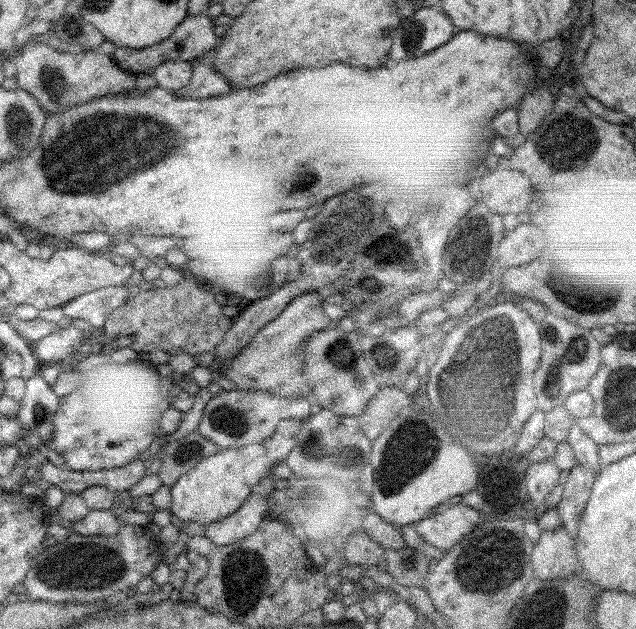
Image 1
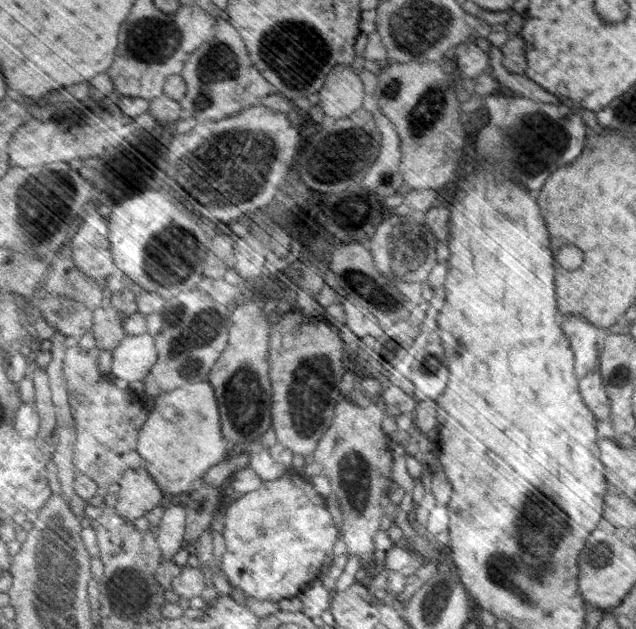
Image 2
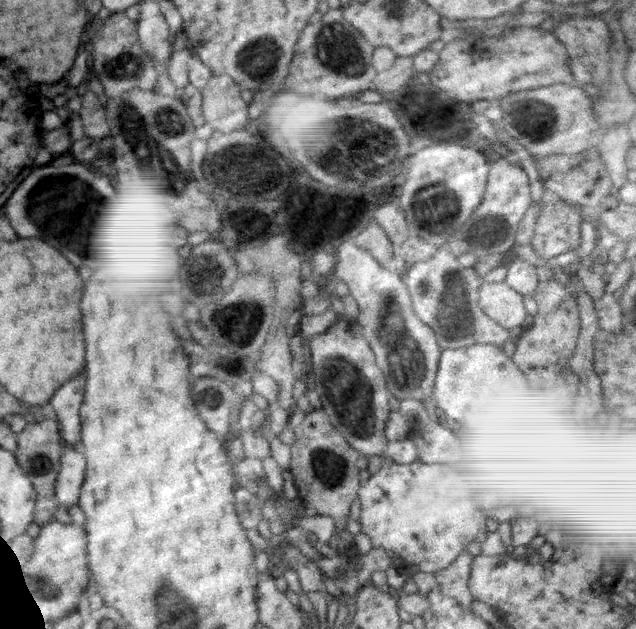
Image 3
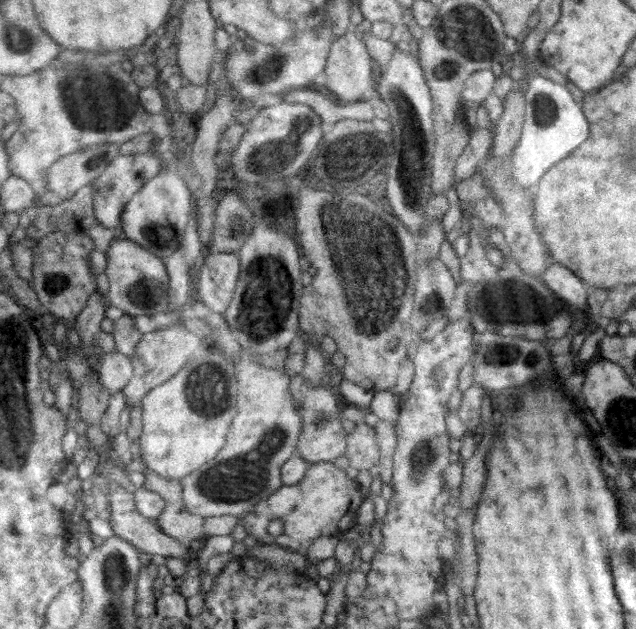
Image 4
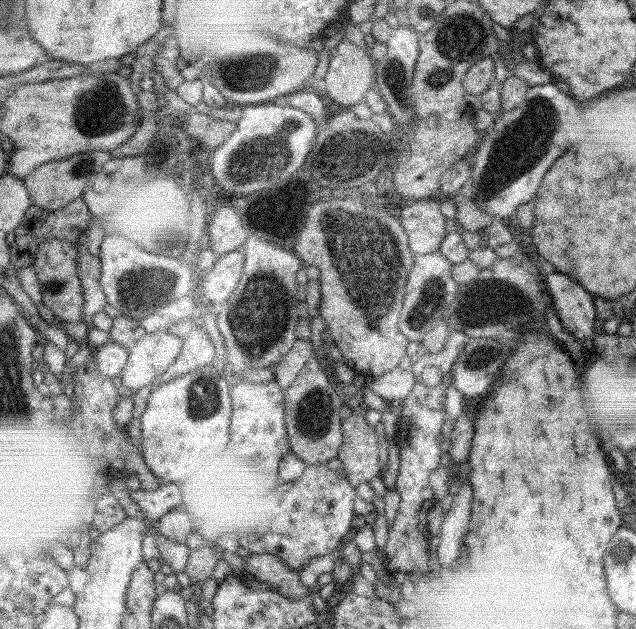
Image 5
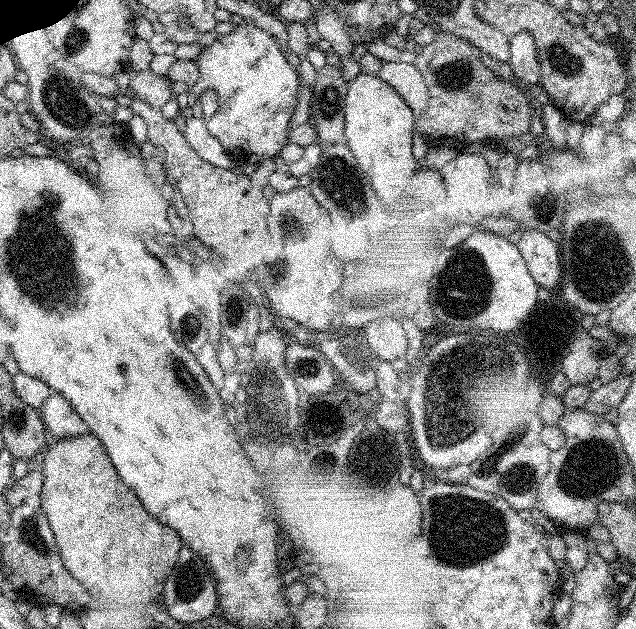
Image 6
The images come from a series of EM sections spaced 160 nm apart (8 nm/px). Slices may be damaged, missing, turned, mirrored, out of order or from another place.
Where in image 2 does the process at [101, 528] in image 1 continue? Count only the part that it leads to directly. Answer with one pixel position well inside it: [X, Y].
[169, 534]

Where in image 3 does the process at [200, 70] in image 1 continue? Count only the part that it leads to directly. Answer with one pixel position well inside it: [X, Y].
[66, 401]

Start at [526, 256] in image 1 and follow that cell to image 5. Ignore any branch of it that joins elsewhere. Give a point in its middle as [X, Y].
[350, 73]

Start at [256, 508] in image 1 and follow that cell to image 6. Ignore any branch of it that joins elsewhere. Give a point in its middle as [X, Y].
[406, 79]

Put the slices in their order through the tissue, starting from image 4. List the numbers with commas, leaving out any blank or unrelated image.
4, 5, 3, 2, 6, 1

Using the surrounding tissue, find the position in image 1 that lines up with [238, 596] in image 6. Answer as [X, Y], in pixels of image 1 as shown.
[464, 68]

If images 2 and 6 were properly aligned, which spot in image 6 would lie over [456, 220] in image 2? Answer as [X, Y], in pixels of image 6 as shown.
[237, 470]

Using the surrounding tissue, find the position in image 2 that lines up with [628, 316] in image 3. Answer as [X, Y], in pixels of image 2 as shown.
[21, 409]

